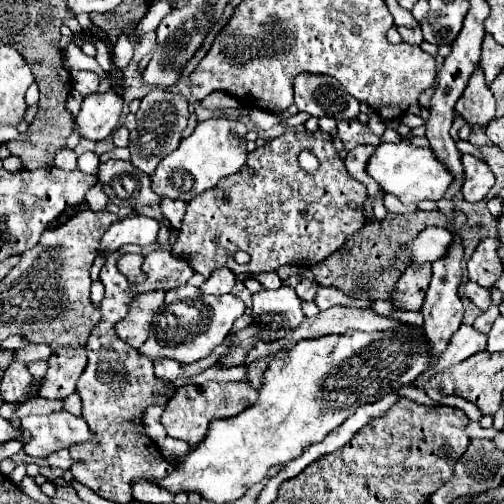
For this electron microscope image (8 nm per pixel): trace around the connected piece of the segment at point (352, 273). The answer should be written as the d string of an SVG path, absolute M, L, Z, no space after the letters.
M416 211L410 215L394 215L388 213L384 221L372 219L368 221L358 233L354 233L338 251L334 251L328 259L322 263L316 263L310 267L314 273L314 279L322 287L336 287L342 293L360 293L358 285L368 285L368 297L372 301L384 299L390 301L396 281L406 271L408 263L398 259L398 251L420 233L420 229L426 227L446 227L448 221L440 211Z

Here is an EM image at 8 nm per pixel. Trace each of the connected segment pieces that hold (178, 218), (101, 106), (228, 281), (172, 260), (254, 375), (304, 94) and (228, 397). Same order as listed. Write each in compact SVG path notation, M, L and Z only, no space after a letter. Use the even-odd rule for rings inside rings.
M162 199L160 201L160 209L164 213L164 217L170 221L172 227L180 227L182 223L182 217L184 217L184 211L186 211L186 201L172 201L172 199Z
M108 89L104 93L90 93L84 97L82 109L76 115L76 131L92 141L106 139L120 121L120 113L124 107L124 99L116 89Z
M216 269L212 277L200 287L204 295L224 295L230 293L236 285L236 275L230 269Z
M156 247L144 257L144 273L148 279L142 285L132 285L128 291L134 295L152 289L176 289L196 273L184 257L176 257L170 247Z
M266 357L266 359L254 361L254 363L248 365L248 381L250 381L256 389L262 389L262 376L270 361L272 361L272 357Z
M300 73L294 79L294 101L300 111L310 113L312 117L338 117L350 121L360 115L360 103L328 75ZM322 87L334 91L336 97L322 95Z
M208 381L204 385L188 383L176 391L172 401L168 401L162 413L162 425L170 437L184 439L188 445L196 445L208 435L208 425L212 419L234 417L236 413L242 413L244 409L248 409L248 405L256 401L256 397L258 397L258 391L248 381L234 381L234 383Z

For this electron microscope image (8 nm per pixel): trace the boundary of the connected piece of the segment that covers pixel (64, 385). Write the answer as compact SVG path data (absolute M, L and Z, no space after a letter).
M60 347L48 359L48 373L40 389L40 397L64 399L76 391L76 381L86 367L86 347Z

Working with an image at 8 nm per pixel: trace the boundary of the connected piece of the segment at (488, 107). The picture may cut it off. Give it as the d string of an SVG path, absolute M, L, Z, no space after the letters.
M480 67L472 73L462 97L456 103L456 111L468 123L480 125L480 127L486 127L494 119L496 101L492 97L490 87L484 81L484 71Z

